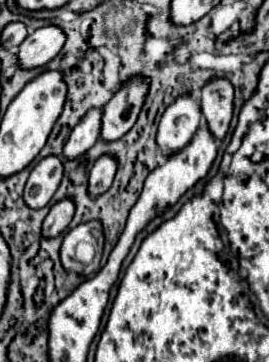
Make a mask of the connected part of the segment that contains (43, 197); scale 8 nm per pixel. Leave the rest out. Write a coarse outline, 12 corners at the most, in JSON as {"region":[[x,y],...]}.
{"region":[[49,155],[33,167],[25,205],[45,207],[63,177],[63,161]]}

